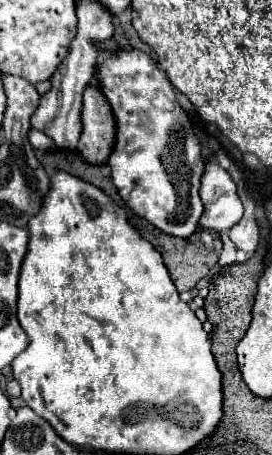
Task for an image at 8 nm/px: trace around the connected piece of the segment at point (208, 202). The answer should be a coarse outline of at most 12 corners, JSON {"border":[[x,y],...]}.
{"border":[[206,162],[200,226],[226,232],[242,218],[236,184]]}

